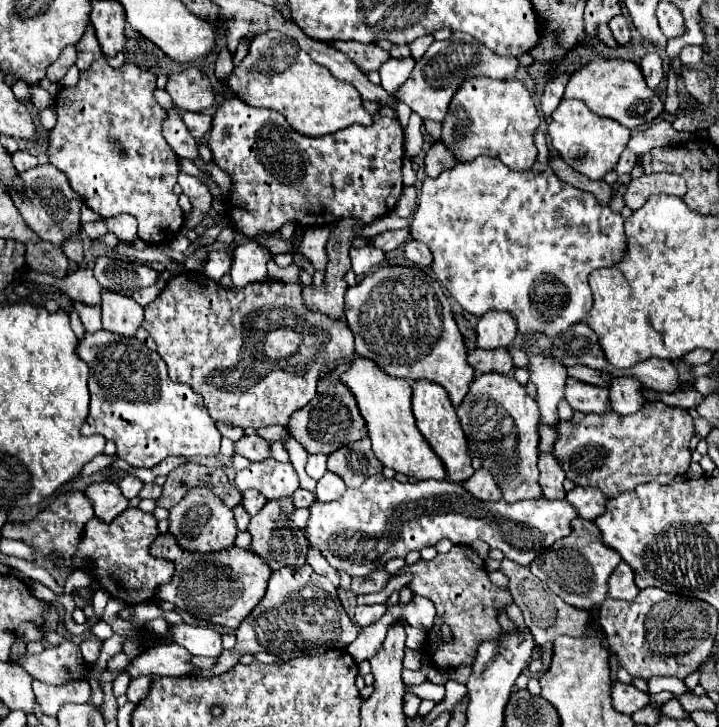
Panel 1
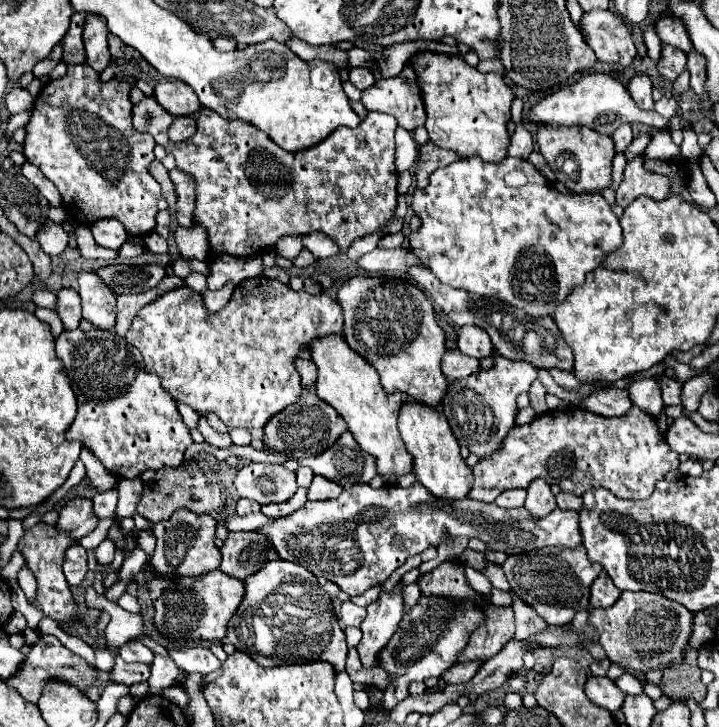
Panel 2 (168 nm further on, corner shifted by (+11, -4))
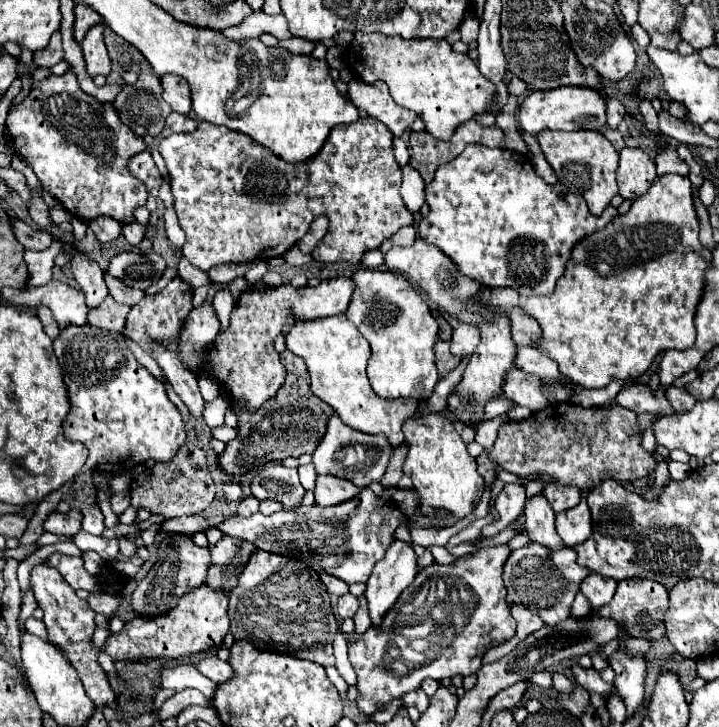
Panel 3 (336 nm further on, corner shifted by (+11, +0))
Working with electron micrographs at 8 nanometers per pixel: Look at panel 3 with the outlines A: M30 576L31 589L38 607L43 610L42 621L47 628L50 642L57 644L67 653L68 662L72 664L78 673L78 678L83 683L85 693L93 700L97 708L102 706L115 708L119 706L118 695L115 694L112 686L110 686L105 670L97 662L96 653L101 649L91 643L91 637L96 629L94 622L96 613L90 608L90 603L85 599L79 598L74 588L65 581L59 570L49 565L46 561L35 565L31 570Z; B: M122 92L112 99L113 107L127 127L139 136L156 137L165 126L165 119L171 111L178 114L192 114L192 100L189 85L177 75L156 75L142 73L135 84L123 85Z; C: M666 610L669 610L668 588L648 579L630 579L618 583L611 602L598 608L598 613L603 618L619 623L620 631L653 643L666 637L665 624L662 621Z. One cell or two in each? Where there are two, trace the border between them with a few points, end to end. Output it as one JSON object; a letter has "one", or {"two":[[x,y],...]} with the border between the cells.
{"A":"one","B":{"two":[[159,76],[162,98],[172,110]]},"C":"one"}

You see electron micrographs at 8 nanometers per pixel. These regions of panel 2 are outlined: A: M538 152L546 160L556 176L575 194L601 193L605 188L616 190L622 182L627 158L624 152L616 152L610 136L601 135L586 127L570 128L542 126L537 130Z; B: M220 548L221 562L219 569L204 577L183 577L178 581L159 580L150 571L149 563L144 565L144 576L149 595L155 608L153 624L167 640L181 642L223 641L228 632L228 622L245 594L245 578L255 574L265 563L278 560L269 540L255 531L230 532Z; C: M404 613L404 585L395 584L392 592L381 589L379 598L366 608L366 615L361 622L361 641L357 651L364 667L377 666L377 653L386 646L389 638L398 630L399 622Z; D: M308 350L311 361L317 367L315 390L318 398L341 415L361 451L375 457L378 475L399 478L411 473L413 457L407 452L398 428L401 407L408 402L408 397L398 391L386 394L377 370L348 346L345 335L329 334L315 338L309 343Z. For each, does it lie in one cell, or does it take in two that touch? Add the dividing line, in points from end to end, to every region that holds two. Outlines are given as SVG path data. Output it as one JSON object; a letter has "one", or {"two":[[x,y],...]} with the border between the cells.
{"A":{"two":[[616,152],[611,161],[610,187]]},"B":{"two":[[220,568],[222,572],[243,581]]},"C":"one","D":"one"}

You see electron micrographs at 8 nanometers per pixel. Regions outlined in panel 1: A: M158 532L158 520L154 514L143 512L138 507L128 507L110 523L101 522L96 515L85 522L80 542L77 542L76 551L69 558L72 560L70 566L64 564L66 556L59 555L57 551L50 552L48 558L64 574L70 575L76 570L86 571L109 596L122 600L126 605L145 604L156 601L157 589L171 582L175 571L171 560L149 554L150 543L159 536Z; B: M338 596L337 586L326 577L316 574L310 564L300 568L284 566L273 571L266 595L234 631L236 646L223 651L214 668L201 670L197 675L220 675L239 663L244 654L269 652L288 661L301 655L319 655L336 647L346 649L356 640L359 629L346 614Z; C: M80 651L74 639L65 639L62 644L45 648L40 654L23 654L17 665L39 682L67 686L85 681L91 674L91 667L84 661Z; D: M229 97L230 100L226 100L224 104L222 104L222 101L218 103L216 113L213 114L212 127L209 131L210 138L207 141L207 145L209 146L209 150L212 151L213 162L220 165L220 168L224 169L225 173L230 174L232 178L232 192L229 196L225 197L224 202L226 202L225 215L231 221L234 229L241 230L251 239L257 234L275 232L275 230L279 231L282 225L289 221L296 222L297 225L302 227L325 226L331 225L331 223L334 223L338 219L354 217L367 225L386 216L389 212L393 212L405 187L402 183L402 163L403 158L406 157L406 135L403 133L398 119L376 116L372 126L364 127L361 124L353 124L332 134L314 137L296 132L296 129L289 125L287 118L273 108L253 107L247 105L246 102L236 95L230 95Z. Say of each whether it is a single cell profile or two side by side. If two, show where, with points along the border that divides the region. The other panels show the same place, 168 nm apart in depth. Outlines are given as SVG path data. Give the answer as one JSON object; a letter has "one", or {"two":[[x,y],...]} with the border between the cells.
{"A":"one","B":"one","C":"one","D":"one"}

